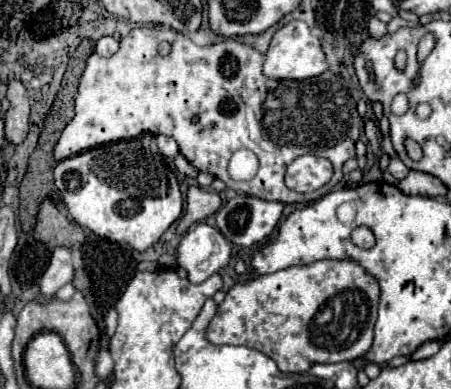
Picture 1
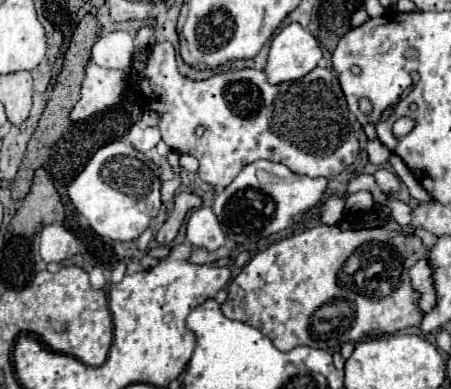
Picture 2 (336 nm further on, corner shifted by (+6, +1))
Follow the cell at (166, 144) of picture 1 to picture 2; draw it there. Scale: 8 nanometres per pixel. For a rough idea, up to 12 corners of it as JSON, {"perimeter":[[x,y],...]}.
{"perimeter":[[136,123],[128,131],[128,141],[138,151],[158,145],[158,127]]}

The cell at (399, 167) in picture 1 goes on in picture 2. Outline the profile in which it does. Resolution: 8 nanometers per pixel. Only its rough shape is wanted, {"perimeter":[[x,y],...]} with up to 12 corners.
{"perimeter":[[378,169],[378,187],[392,195],[400,189],[400,179],[390,169]]}

